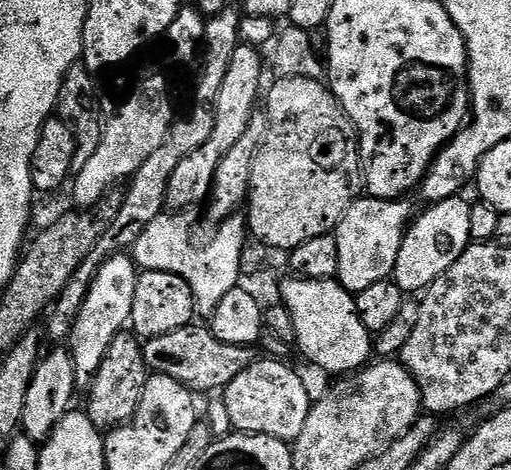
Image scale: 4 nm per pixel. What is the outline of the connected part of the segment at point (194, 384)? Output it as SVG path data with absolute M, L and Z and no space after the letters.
M198 323L186 324L181 330L173 330L173 334L161 334L161 338L153 338L143 344L143 357L148 369L156 376L168 376L181 382L192 393L215 392L225 389L237 374L249 370L257 359L256 349L245 346L229 346L229 342L221 342L211 333L210 327L198 328Z

